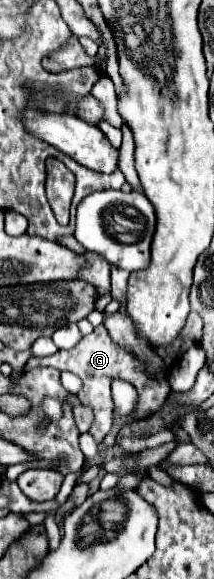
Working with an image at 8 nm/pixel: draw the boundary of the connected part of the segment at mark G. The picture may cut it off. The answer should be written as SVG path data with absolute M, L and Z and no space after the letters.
M104 325L94 327L94 331L90 335L84 335L82 341L70 351L58 351L50 357L32 357L28 361L28 367L44 367L44 365L52 365L58 371L70 371L82 379L82 389L78 393L78 399L82 405L88 405L94 411L94 425L91 426L89 433L96 443L100 443L112 427L112 397L110 397L112 379L120 377L124 381L130 381L142 395L142 409L144 409L144 383L154 383L154 377L146 373L146 365L136 355L112 343Z

